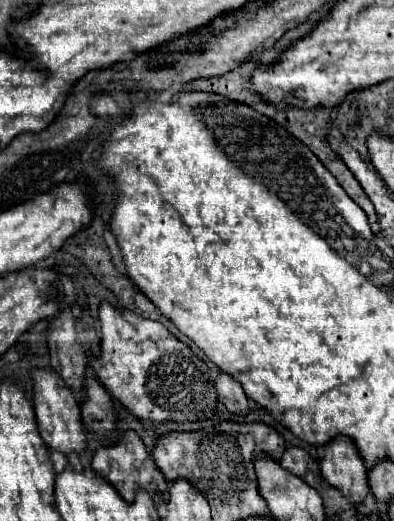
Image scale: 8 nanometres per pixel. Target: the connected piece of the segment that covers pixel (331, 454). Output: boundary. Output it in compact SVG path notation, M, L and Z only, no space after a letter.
M336 438L324 446L324 460L320 462L322 476L330 486L338 488L350 504L362 504L370 494L366 464L360 460L356 446L350 438Z

